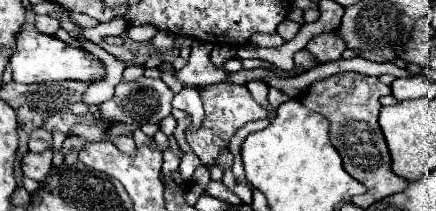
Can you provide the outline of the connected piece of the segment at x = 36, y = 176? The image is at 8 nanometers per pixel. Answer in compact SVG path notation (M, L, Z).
M47 150L41 154L27 152L21 162L25 176L31 180L37 180L37 182L43 182L51 170L51 158L53 158L53 150Z

